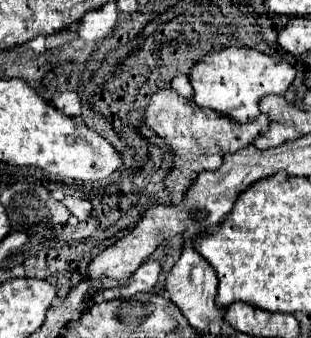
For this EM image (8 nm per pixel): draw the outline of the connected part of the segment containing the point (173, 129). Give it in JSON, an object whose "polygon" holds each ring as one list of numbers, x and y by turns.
{"polygon":[[159,89,147,99,143,125,161,137,173,151,173,165,165,177,165,187,169,191,171,203,179,203,199,171,217,169,223,163,225,153,247,147,255,135,269,127,269,119,267,115,257,115,251,123,235,123,233,119,217,115,211,109,195,107,195,103,189,103,189,99,177,95,173,89]]}

